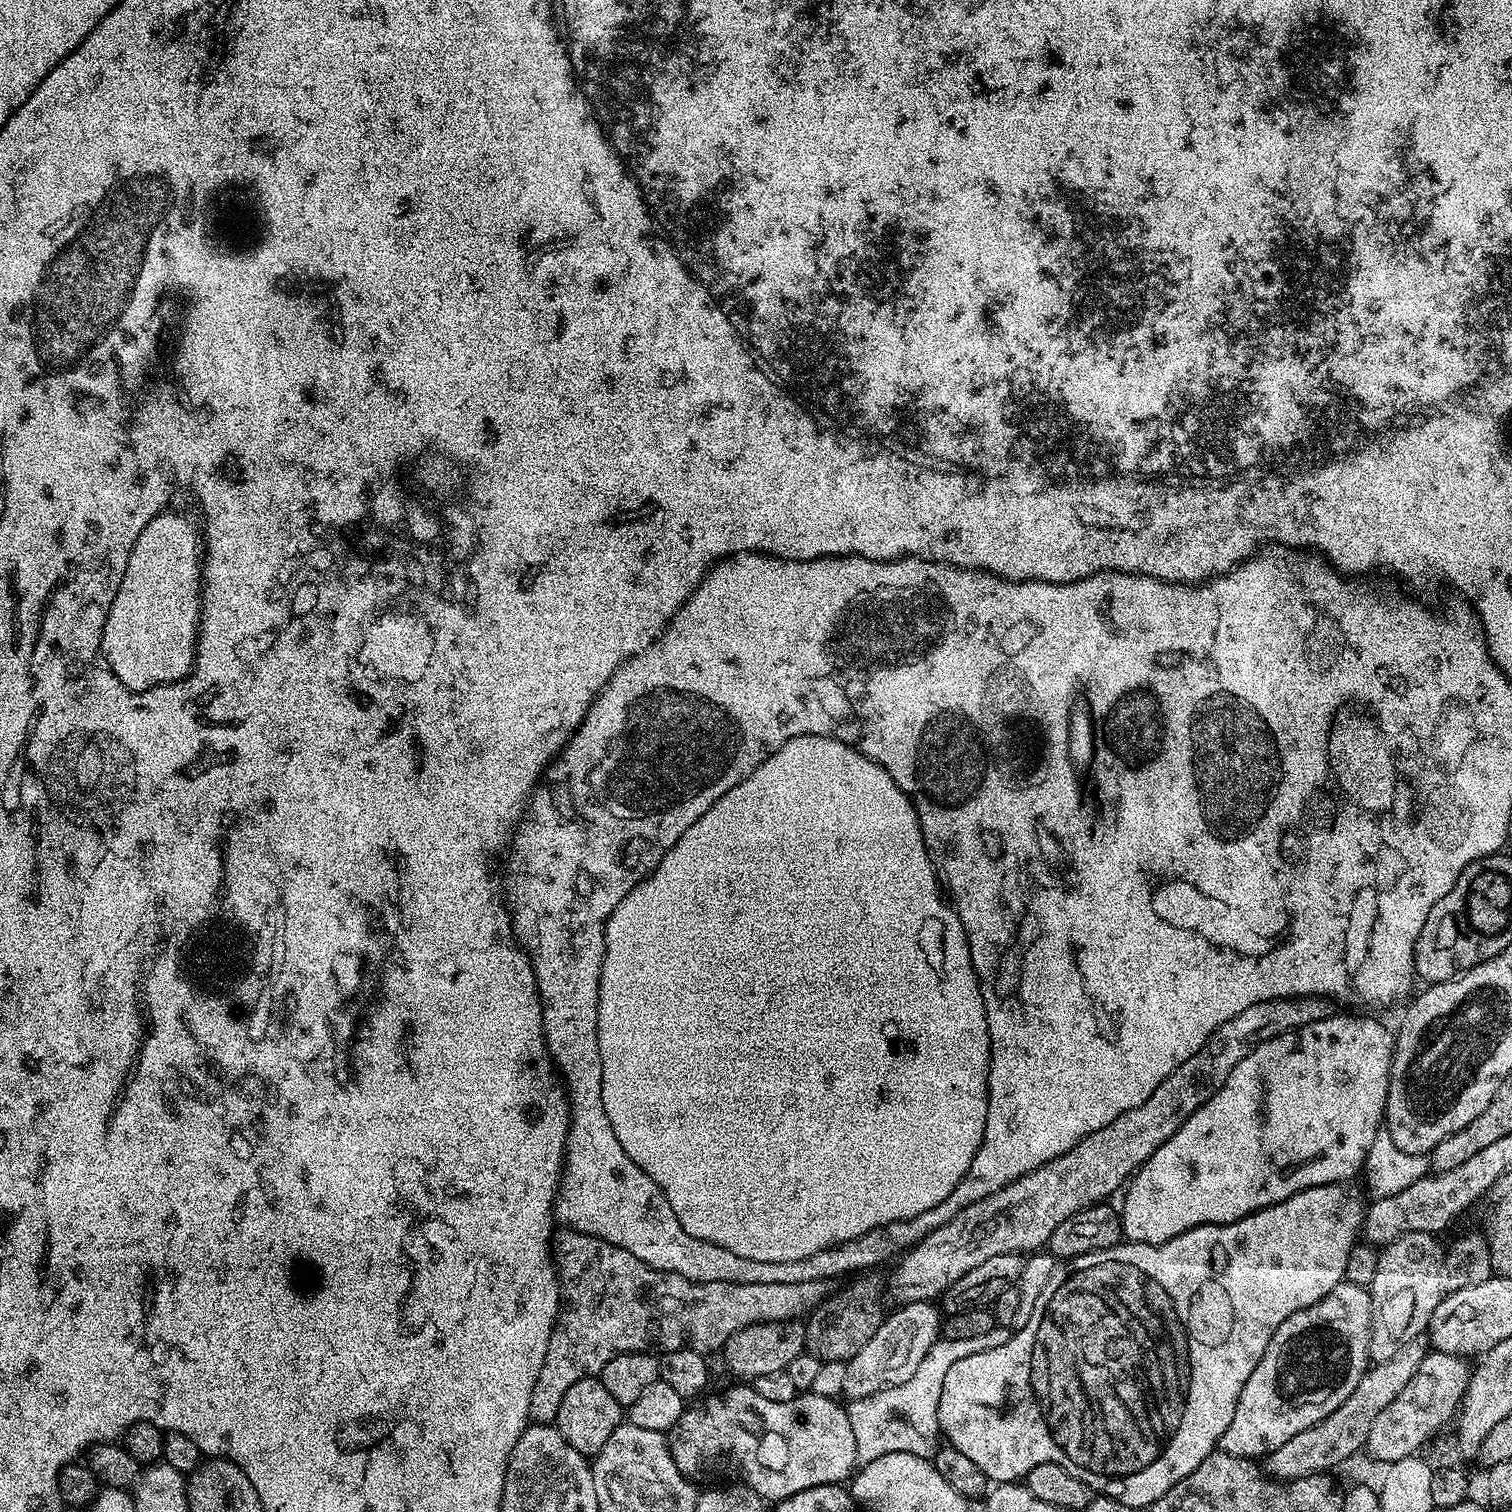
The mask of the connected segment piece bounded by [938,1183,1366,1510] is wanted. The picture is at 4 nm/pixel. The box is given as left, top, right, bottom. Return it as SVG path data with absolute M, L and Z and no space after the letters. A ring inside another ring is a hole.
M1347 1183L1314 1186L1313 1188L1307 1188L1305 1192L1295 1192L1290 1198L1286 1198L1274 1206L1263 1208L1246 1218L1235 1220L1229 1224L1203 1224L1197 1228L1186 1230L1161 1244L1121 1242L1112 1248L1100 1248L1097 1252L1076 1256L1063 1266L1057 1267L1056 1272L1050 1278L1050 1282L1042 1290L1042 1294L1038 1295L1038 1300L1034 1303L1033 1314L1030 1315L1030 1320L1026 1322L1026 1326L1013 1331L1006 1342L1002 1342L993 1348L983 1348L981 1352L975 1352L966 1358L958 1358L958 1362L954 1362L954 1366L950 1366L950 1371L946 1374L946 1382L942 1382L942 1398L938 1406L938 1418L940 1419L940 1431L943 1439L954 1445L958 1450L962 1450L962 1454L966 1454L966 1458L972 1459L978 1465L978 1470L982 1470L982 1474L986 1474L989 1481L992 1482L1016 1482L1027 1477L1028 1472L1034 1470L1034 1466L1057 1464L1062 1466L1062 1470L1070 1470L1070 1474L1074 1474L1074 1478L1082 1478L1082 1482L1086 1482L1086 1486L1090 1486L1093 1493L1108 1496L1111 1500L1117 1500L1126 1506L1134 1506L1137 1510L1158 1498L1162 1498L1162 1494L1166 1494L1166 1490L1170 1490L1170 1486L1174 1486L1179 1480L1186 1478L1194 1470L1198 1470L1200 1463L1211 1452L1217 1451L1222 1434L1226 1434L1226 1430L1230 1426L1230 1418L1234 1418L1234 1410L1238 1406L1238 1398L1242 1394L1244 1383L1250 1378L1250 1374L1254 1374L1254 1366L1258 1366L1262 1354L1266 1354L1266 1346L1270 1342L1270 1338L1278 1330L1278 1326L1282 1326L1282 1322L1286 1322L1286 1318L1290 1318L1290 1314L1314 1306L1322 1298L1326 1298L1326 1294L1330 1294L1330 1290L1334 1290L1334 1286L1338 1286L1344 1280L1346 1258L1350 1258L1350 1250L1358 1243L1358 1237L1361 1235L1364 1226L1364 1213L1366 1211L1365 1201L1360 1201L1359 1194L1348 1187L1352 1186ZM1027 1348L1028 1376L1024 1376L1024 1351Z

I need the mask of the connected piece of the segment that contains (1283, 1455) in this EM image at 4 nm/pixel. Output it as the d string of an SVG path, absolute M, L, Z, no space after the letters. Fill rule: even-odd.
M1427 1339L1411 1340L1394 1354L1394 1358L1386 1358L1373 1363L1368 1371L1362 1374L1358 1386L1354 1386L1354 1394L1334 1410L1334 1414L1326 1414L1322 1422L1314 1422L1302 1434L1294 1434L1294 1438L1282 1442L1278 1450L1274 1450L1266 1457L1266 1469L1269 1477L1281 1482L1306 1478L1307 1476L1319 1476L1331 1473L1331 1468L1336 1468L1339 1464L1344 1464L1356 1451L1363 1449L1370 1438L1370 1426L1374 1426L1374 1418L1402 1394L1406 1382L1414 1378L1414 1370L1422 1362L1422 1358L1430 1351Z

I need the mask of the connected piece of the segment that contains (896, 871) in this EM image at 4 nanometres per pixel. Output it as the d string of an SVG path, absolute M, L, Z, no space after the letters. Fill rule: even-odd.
M795 736L795 737L794 737L794 738L790 738L790 739L789 739L789 740L787 740L787 741L786 741L786 743L784 743L784 744L783 744L783 746L782 746L782 747L780 747L780 748L779 748L779 750L778 750L778 751L777 751L777 752L776 752L776 753L775 753L775 754L773 754L773 755L772 755L772 756L771 756L771 757L770 757L770 758L766 758L766 762L762 762L762 763L761 763L761 764L760 764L760 765L758 765L758 767L756 767L756 768L755 768L755 770L754 770L754 771L753 771L753 772L751 772L751 774L750 774L750 775L749 775L749 776L748 776L748 777L746 777L746 778L745 778L745 779L744 779L744 781L742 781L742 783L741 783L741 784L739 784L739 785L738 785L738 786L734 786L734 790L730 790L730 791L729 791L729 792L727 792L727 793L726 793L726 794L722 794L722 798L718 798L718 799L717 799L717 800L716 800L716 801L715 801L715 802L714 802L714 806L710 806L710 810L706 810L706 814L702 814L702 818L698 818L698 822L694 822L694 826L690 826L690 830L686 830L686 834L682 834L682 838L678 838L678 842L674 842L674 846L670 846L670 850L669 850L669 851L668 851L668 852L667 852L667 854L666 854L666 855L664 855L664 857L663 857L663 858L662 858L662 862L661 862L661 863L660 863L660 865L658 865L658 867L656 867L656 868L655 868L655 870L653 870L653 872L652 872L652 873L651 873L651 874L650 874L650 875L648 875L648 876L646 876L646 877L644 877L644 879L643 879L643 880L641 880L641 881L640 881L640 883L639 883L639 884L637 884L637 885L636 885L636 887L635 887L635 888L632 888L632 889L631 889L631 890L630 890L630 894L626 894L626 898L622 898L622 902L618 902L618 906L617 906L617 907L616 907L616 909L615 909L615 910L613 910L613 911L612 911L612 913L611 913L611 914L610 914L610 918L609 918L609 919L608 919L608 921L607 921L607 922L606 922L606 930L605 930L605 931L604 931L604 941L603 941L603 943L602 943L602 955L601 955L601 958L600 958L600 1001L599 1001L599 1002L598 1002L598 1054L599 1054L599 1055L600 1055L600 1061L601 1061L601 1062L602 1062L602 1106L603 1106L603 1108L604 1108L604 1109L605 1109L605 1110L606 1110L606 1118L610 1118L610 1126L614 1126L614 1138L618 1138L618 1146L622 1146L622 1150L626 1150L626 1154L630 1154L630 1158L631 1158L631 1159L632 1159L632 1160L633 1160L633 1162L634 1162L634 1163L636 1163L636 1165L637 1165L637 1166L638 1166L638 1167L639 1167L639 1168L640 1168L640 1169L642 1169L642 1170L643 1170L643 1172L645 1172L645 1173L646 1173L646 1175L648 1175L648 1176L649 1176L649 1177L650 1177L650 1179L651 1179L651 1180L652 1180L652 1181L654 1181L654 1183L655 1183L655 1184L657 1184L657 1186L659 1186L659 1187L660 1187L660 1189L661 1189L661 1190L662 1190L662 1194L666 1194L666 1202L670 1202L670 1210L674 1210L674 1214L675 1214L675 1215L676 1215L676 1217L677 1217L677 1218L678 1218L678 1222L682 1222L682 1230L686 1230L686 1234L690 1234L690 1235L691 1235L691 1236L692 1236L692 1237L693 1237L693 1238L695 1238L695 1239L696 1239L696 1240L701 1240L701 1241L702 1241L702 1242L710 1242L710 1243L711 1243L711 1244L713 1244L713 1245L714 1245L714 1246L722 1246L722 1250L730 1250L730 1254L738 1254L738 1258L750 1258L750 1262L769 1262L769 1260L771 1260L771 1259L772 1259L772 1258L795 1258L795 1257L796 1257L796 1256L805 1256L805 1258L806 1258L806 1259L808 1259L808 1260L809 1260L809 1259L810 1259L810 1258L811 1258L811 1256L813 1256L813 1255L814 1255L814 1254L818 1254L818 1253L819 1253L819 1252L825 1252L825 1250L826 1250L826 1249L827 1249L827 1248L836 1248L836 1247L837 1247L837 1246L845 1246L845 1245L846 1245L846 1244L847 1244L847 1243L849 1243L849 1241L851 1241L851 1240L853 1240L853 1239L854 1239L854 1237L856 1237L856 1232L864 1232L864 1231L866 1231L866 1229L868 1229L868 1227L870 1227L870 1225L871 1225L871 1224L882 1224L882 1223L883 1223L883 1222L884 1222L884 1219L885 1219L885 1218L895 1218L895 1217L896 1217L896 1216L908 1216L908 1215L910 1215L910 1214L911 1214L911 1213L912 1213L912 1212L913 1212L913 1211L914 1211L914 1210L922 1210L922 1209L924 1209L924 1208L929 1208L929 1207L930 1207L930 1205L929 1205L929 1204L926 1204L926 1202L924 1202L924 1200L932 1200L932 1192L938 1192L938 1186L940 1186L940 1182L942 1182L942 1180L944 1180L944 1176L946 1176L946 1170L948 1170L948 1166L950 1166L950 1162L952 1162L952 1152L954 1152L954 1148L952 1148L952 1144L950 1144L950 1132L952 1132L952 1114L956 1114L956 1112L960 1112L960 1110L964 1110L964 1108L970 1108L970 1106L974 1106L974 1104L980 1104L980 1102L978 1102L978 1098L976 1098L976 1096L980 1096L980 1058L982 1058L982 1056L986 1056L986 1043L987 1043L987 1040L983 1040L983 1039L982 1039L982 1010L981 1010L981 1008L980 1008L980 1004L981 1004L981 995L980 995L980 994L979 994L979 990L980 990L980 987L979 987L979 986L978 986L978 982L977 982L977 981L976 981L976 975L975 975L975 974L974 974L974 970L973 970L973 969L972 969L972 959L971 959L971 958L970 958L970 954L969 954L969 953L968 953L968 946L967 946L967 943L964 943L964 942L962 942L962 941L963 941L963 940L964 940L964 939L965 939L965 934L964 934L964 929L963 929L963 928L961 928L961 926L960 926L960 920L959 920L959 919L958 919L958 918L957 918L957 917L956 917L956 914L955 914L955 911L953 911L953 909L952 909L952 908L951 908L951 907L949 907L949 905L948 905L948 904L947 904L947 903L946 903L946 900L945 900L945 897L944 897L944 896L943 896L943 895L942 895L942 892L941 892L941 896L942 896L942 897L940 897L940 892L939 892L939 891L940 891L940 892L941 892L941 889L940 889L940 888L939 888L939 887L938 887L938 873L937 873L937 871L936 871L936 869L935 869L935 867L934 867L934 865L933 865L933 863L932 863L932 857L931 857L931 856L929 856L929 855L928 855L928 848L927 848L927 847L926 847L926 845L925 845L925 844L924 844L924 839L923 839L923 838L922 838L922 830L921 830L921 829L920 829L920 819L919 819L919 818L918 818L918 814L917 814L917 813L916 813L916 806L915 806L915 804L913 804L913 802L912 802L912 798L911 798L911 796L909 796L909 795L908 795L908 793L906 793L906 792L904 792L904 791L902 791L902 790L901 790L901 789L900 789L900 787L899 787L899 786L897 786L897 784L896 784L896 783L895 783L895 782L894 782L894 778L893 778L893 777L892 777L892 775L891 775L891 774L890 774L890 773L888 773L888 771L887 771L887 770L886 770L886 769L884 769L884 768L883 768L883 767L882 767L882 765L880 765L880 764L875 764L875 762L873 762L873 760L871 760L871 759L870 759L870 758L866 758L866 757L865 757L865 756L863 756L863 754L862 754L862 753L860 753L860 752L859 752L859 750L858 750L858 749L857 749L857 748L851 748L851 746L849 746L849 745L848 745L848 744L843 744L843 742L842 742L842 741L841 741L841 740L836 740L836 739L834 739L834 738L833 738L833 737L832 737L832 736Z

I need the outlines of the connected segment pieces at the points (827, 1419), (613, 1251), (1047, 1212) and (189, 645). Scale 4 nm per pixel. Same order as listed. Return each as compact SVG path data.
M750 1386L740 1387L744 1388L728 1388L717 1396L709 1395L685 1407L682 1418L672 1427L668 1448L684 1476L697 1478L715 1460L729 1456L740 1471L739 1479L753 1488L765 1502L775 1502L814 1486L840 1484L853 1475L858 1464L854 1430L850 1430L847 1411L839 1408L833 1397L797 1394L790 1402L770 1402Z
M560 1231L554 1236L554 1263L566 1303L530 1398L530 1417L537 1424L552 1424L566 1390L587 1376L599 1377L606 1362L618 1354L653 1350L666 1353L679 1348L711 1354L715 1348L723 1349L730 1334L746 1326L807 1317L830 1296L827 1279L793 1284L690 1282L676 1272L654 1270L602 1238Z
M1324 998L1267 1000L1242 1010L1242 1014L1230 1018L1230 1022L1222 1022L1222 1026L1218 1026L1218 1030L1210 1034L1210 1038L1198 1050L1198 1054L1190 1054L1190 1058L1186 1058L1186 1062L1182 1062L1182 1066L1178 1066L1178 1070L1174 1070L1174 1074L1170 1074L1170 1078L1166 1078L1166 1082L1162 1082L1158 1090L1154 1090L1154 1094L1150 1094L1150 1098L1142 1102L1142 1106L1126 1110L1126 1114L1114 1118L1110 1126L1102 1126L1102 1130L1082 1138L1082 1142L1078 1142L1066 1154L1038 1166L1034 1171L1027 1172L1014 1182L1002 1186L986 1198L966 1206L958 1215L950 1218L950 1222L938 1226L933 1232L923 1233L917 1239L920 1241L917 1242L916 1248L910 1249L901 1258L900 1265L892 1272L892 1277L886 1280L887 1295L889 1297L892 1295L897 1305L913 1304L923 1300L935 1301L943 1297L946 1289L954 1286L954 1282L958 1282L962 1274L970 1274L974 1266L982 1266L982 1262L988 1261L989 1258L998 1258L998 1254L1007 1252L1032 1254L1043 1249L1048 1243L1050 1234L1054 1234L1054 1229L1062 1222L1066 1222L1066 1218L1082 1211L1083 1208L1107 1201L1111 1192L1119 1193L1129 1177L1152 1157L1154 1150L1158 1150L1162 1142L1169 1140L1183 1126L1186 1118L1194 1114L1194 1110L1198 1110L1211 1096L1218 1094L1218 1090L1222 1090L1226 1078L1230 1078L1230 1070L1234 1070L1234 1066L1238 1066L1238 1062L1242 1062L1242 1058L1250 1054L1250 1050L1254 1050L1262 1041L1280 1036L1283 1032L1291 1032L1293 1028L1300 1028L1303 1024L1315 1020L1325 1020L1330 1015L1328 1004L1329 1001Z
M172 511L160 512L138 534L100 639L100 656L111 679L122 682L132 692L145 692L159 684L176 684L188 677L196 661L202 599L202 532L197 521L195 524L186 513Z

